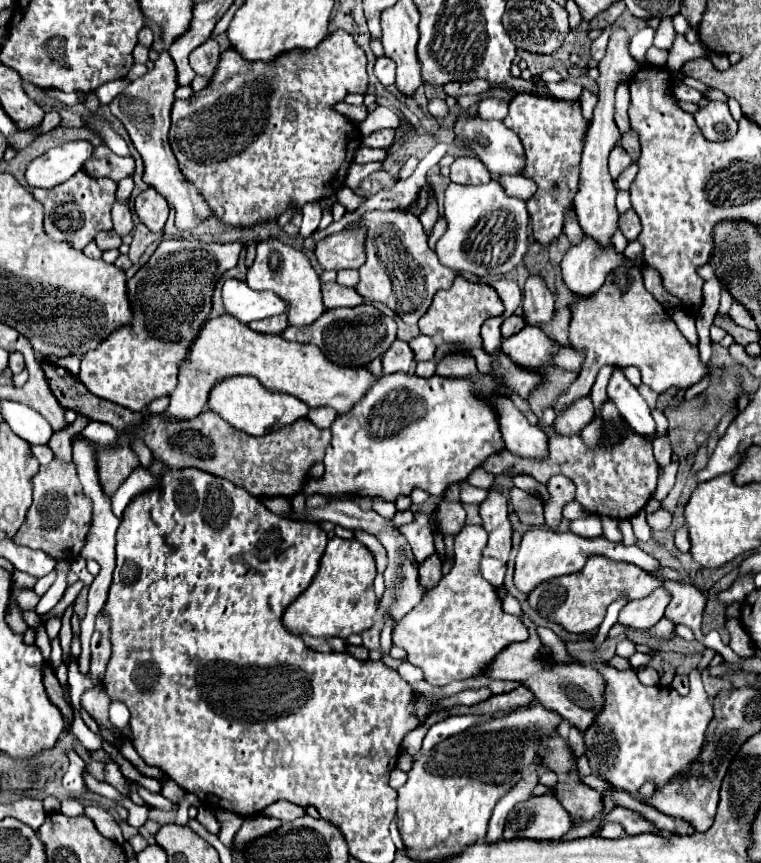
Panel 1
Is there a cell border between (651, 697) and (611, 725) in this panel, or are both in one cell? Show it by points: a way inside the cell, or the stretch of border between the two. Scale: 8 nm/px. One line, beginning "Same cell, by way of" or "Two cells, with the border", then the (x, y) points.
Same cell, by way of (617, 719)

